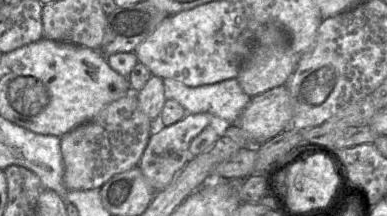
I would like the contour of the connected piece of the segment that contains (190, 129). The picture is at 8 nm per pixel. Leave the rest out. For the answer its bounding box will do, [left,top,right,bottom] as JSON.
[138,113,217,193]

